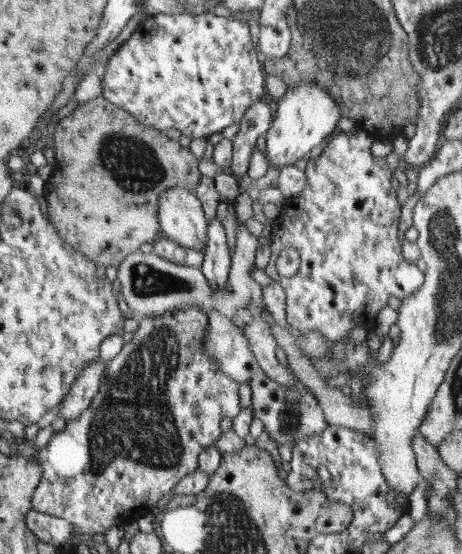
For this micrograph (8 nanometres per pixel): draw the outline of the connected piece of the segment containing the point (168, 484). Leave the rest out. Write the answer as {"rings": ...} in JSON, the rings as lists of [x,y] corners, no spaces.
{"rings":[[[196,305],[191,307],[178,308],[176,311],[168,311],[163,315],[148,317],[139,321],[138,329],[133,333],[133,341],[124,344],[118,353],[106,367],[106,373],[102,374],[102,382],[98,394],[86,411],[80,413],[78,419],[66,421],[64,431],[54,432],[50,441],[43,451],[34,455],[34,460],[42,465],[42,479],[33,494],[33,509],[51,516],[66,518],[74,526],[75,531],[80,534],[92,534],[102,537],[112,525],[122,525],[134,521],[138,517],[150,513],[166,497],[166,493],[174,493],[178,484],[190,473],[197,472],[201,467],[201,453],[209,448],[220,435],[220,421],[224,417],[233,419],[240,411],[240,397],[238,397],[238,381],[228,377],[222,369],[218,369],[218,363],[212,360],[206,353],[204,342],[204,332],[208,326],[209,317]]]}

